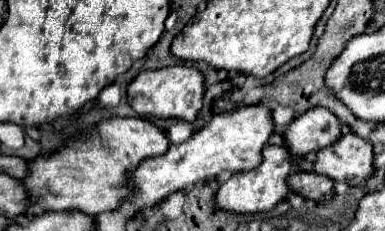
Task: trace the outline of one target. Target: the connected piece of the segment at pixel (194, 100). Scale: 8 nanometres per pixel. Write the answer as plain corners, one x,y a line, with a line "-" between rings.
167,67
139,73
127,87
127,101
139,117
181,119
191,123
203,103
203,75
193,67

